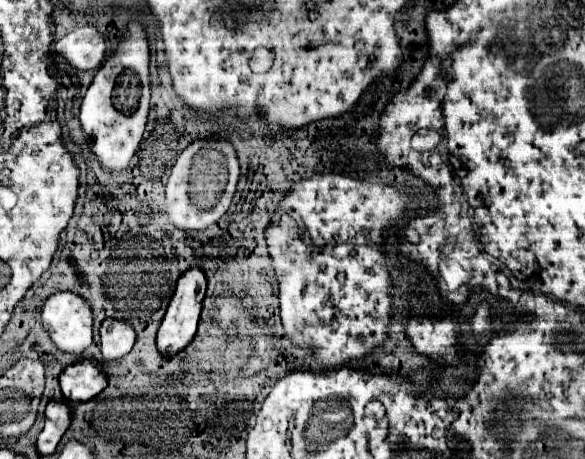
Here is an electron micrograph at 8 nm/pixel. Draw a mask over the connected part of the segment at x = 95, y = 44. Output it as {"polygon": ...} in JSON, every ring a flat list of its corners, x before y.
{"polygon":[[91,26,69,32,55,42,55,50,77,70,97,70,105,60,105,40]]}

